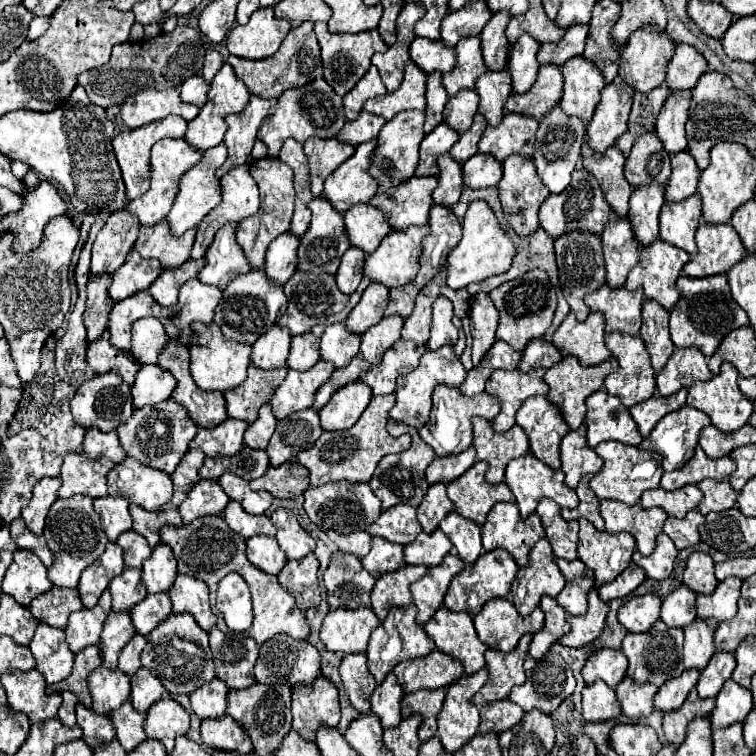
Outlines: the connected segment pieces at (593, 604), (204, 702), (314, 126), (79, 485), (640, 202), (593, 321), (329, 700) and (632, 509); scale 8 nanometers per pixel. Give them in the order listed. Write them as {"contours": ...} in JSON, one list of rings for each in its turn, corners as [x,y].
{"contours":[[[[597,589],[589,591],[589,609],[585,615],[567,615],[567,623],[571,625],[571,631],[559,639],[561,645],[565,647],[585,647],[593,639],[597,639],[603,631],[605,617],[609,613],[609,605],[599,599]]],[[[213,679],[191,693],[191,709],[201,717],[221,717],[227,709],[227,685],[221,679]]],[[[315,79],[303,87],[287,89],[275,103],[273,113],[263,125],[263,131],[259,133],[259,139],[269,147],[269,157],[277,157],[279,149],[285,139],[293,137],[299,143],[307,141],[309,137],[335,137],[341,127],[345,125],[343,115],[343,99],[325,83],[325,79]]],[[[71,451],[63,459],[61,467],[61,489],[59,497],[87,495],[105,497],[107,495],[107,473],[115,467],[109,459],[89,459],[83,453]]],[[[659,183],[637,187],[631,195],[629,219],[641,245],[651,245],[659,237],[659,211],[665,203],[665,189]]],[[[571,311],[555,331],[553,345],[563,355],[575,355],[587,367],[611,357],[611,351],[605,347],[605,317],[597,311],[589,313],[581,323]]],[[[317,677],[313,683],[299,683],[291,687],[293,691],[293,729],[309,741],[315,741],[315,733],[321,725],[337,727],[339,723],[339,697],[337,687],[325,679]]],[[[601,501],[599,513],[605,521],[605,531],[621,533],[627,531],[637,539],[637,549],[641,555],[651,555],[655,549],[655,537],[661,533],[667,513],[661,507],[643,509],[637,505],[627,505],[621,501]]]]}

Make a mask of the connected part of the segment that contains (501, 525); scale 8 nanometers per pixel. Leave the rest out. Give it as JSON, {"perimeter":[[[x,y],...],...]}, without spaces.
{"perimeter":[[[497,503],[489,511],[487,521],[481,525],[483,549],[507,549],[519,567],[527,565],[529,549],[541,537],[545,537],[545,533],[539,515],[531,513],[527,519],[523,519],[515,503]]]}

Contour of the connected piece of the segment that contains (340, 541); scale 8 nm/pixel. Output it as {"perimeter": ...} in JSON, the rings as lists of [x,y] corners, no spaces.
{"perimeter":[[[357,531],[351,535],[339,535],[339,533],[331,533],[331,541],[339,547],[339,551],[345,553],[353,553],[359,559],[367,555],[367,551],[371,549],[371,535],[365,531]]]}

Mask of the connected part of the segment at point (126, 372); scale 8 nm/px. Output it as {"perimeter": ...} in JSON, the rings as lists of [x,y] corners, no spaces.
{"perimeter":[[[105,331],[95,343],[89,343],[87,347],[87,363],[93,367],[93,371],[97,375],[111,371],[111,369],[119,369],[121,377],[125,379],[125,383],[135,383],[135,375],[139,371],[139,363],[133,359],[131,353],[125,351],[117,351],[111,343],[109,343],[109,331]]]}

